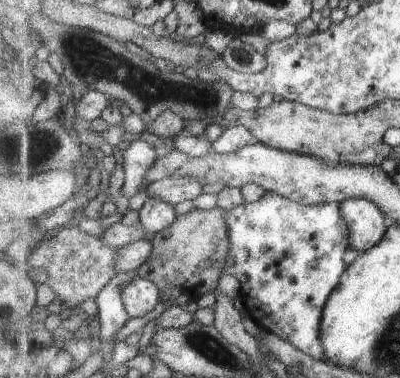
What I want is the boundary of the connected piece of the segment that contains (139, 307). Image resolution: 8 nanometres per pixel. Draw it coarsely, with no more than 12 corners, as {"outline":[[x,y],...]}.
{"outline":[[136,278],[122,290],[130,317],[144,317],[162,302],[152,280]]}

